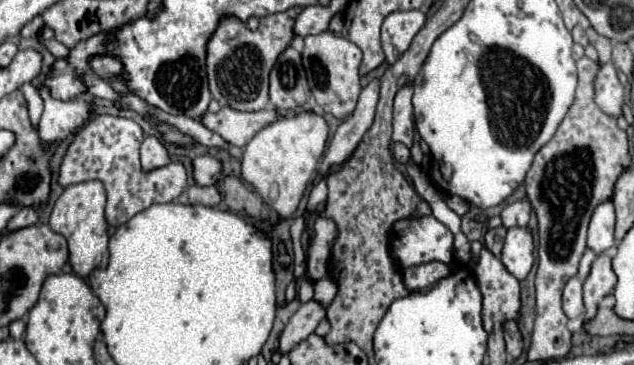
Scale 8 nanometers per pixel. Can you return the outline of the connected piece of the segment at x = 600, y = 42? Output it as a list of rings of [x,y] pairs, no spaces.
[[[591,27],[587,29],[587,37],[589,37],[589,43],[591,43],[591,45],[597,49],[597,53],[599,53],[599,63],[609,63],[609,61],[611,61],[613,43],[611,43],[607,37],[595,33]]]

